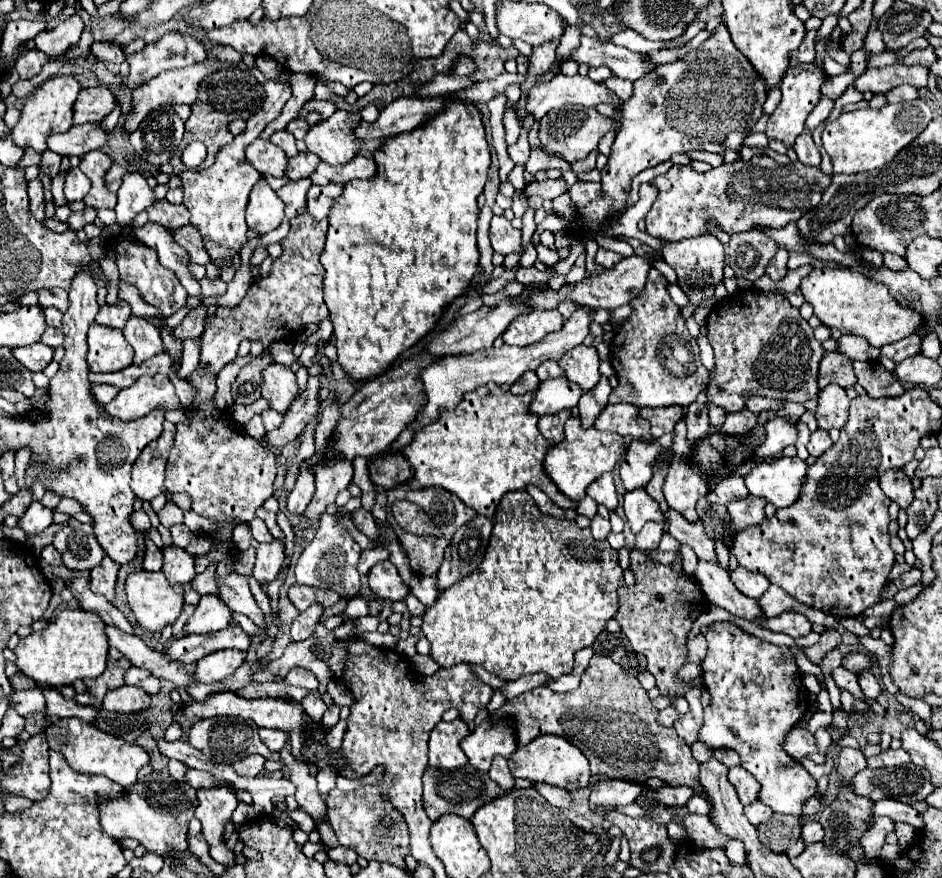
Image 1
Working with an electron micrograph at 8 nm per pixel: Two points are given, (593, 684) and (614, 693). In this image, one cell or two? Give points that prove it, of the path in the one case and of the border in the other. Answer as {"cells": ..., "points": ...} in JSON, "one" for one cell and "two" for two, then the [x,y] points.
{"cells":"one","points":[[603,685]]}

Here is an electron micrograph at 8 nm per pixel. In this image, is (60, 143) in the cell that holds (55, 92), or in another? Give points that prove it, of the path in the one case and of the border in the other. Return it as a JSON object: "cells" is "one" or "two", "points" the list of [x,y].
{"cells":"two","points":[[47,148],[47,139],[49,139],[51,135],[67,132],[73,125]]}

